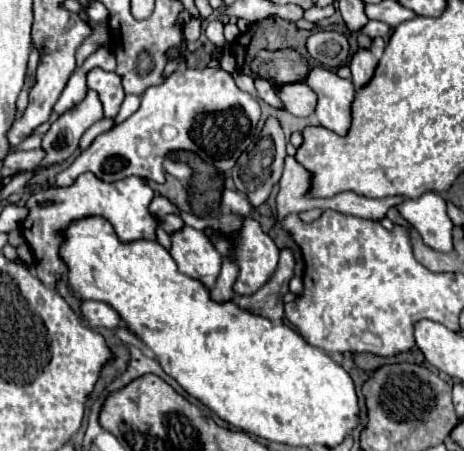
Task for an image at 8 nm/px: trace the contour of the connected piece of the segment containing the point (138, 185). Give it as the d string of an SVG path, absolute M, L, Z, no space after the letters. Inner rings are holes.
M89 172L79 176L71 188L47 188L47 192L35 192L27 200L29 216L25 218L21 232L29 242L37 276L45 286L55 286L59 280L67 276L67 264L59 256L59 248L63 244L63 230L71 226L71 222L87 216L101 216L105 218L119 236L121 242L135 242L135 240L155 240L155 230L159 226L157 218L149 214L149 204L153 200L153 190L137 176L129 176L127 180L119 180L115 184L107 184ZM53 200L51 206L39 208L39 202Z

